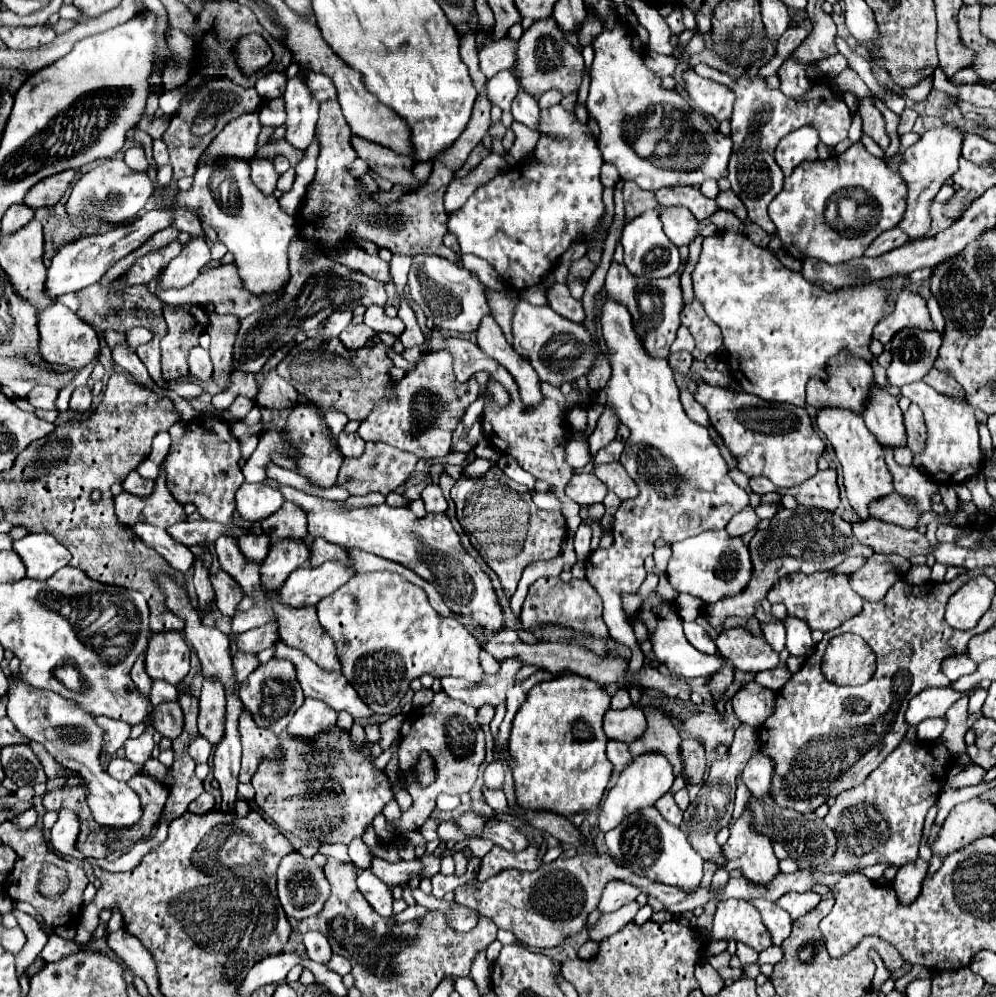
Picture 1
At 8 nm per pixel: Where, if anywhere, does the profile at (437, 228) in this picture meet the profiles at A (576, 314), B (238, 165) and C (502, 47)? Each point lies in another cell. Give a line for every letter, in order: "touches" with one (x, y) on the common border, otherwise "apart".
A: apart
B: touches (297, 223)
C: touches (479, 66)

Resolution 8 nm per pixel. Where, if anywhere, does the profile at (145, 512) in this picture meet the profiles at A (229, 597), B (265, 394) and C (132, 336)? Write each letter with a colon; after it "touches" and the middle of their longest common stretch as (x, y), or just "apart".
A: apart
B: apart
C: apart

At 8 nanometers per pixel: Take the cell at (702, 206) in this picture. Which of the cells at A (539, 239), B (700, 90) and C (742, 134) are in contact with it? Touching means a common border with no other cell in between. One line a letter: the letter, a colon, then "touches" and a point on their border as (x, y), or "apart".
A: apart
B: apart
C: apart

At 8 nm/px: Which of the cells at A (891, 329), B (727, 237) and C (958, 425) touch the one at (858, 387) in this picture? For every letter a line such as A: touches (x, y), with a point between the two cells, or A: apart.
A: apart
B: touches (827, 370)
C: apart

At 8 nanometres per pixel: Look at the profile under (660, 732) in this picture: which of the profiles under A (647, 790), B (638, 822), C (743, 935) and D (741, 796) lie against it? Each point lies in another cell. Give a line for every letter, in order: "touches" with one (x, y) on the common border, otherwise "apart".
A: touches (660, 754)
B: apart
C: apart
D: apart

